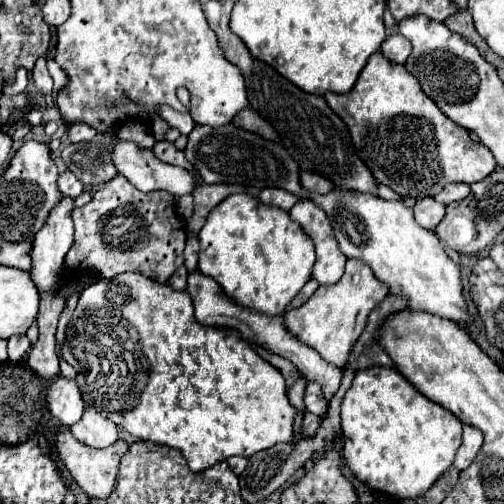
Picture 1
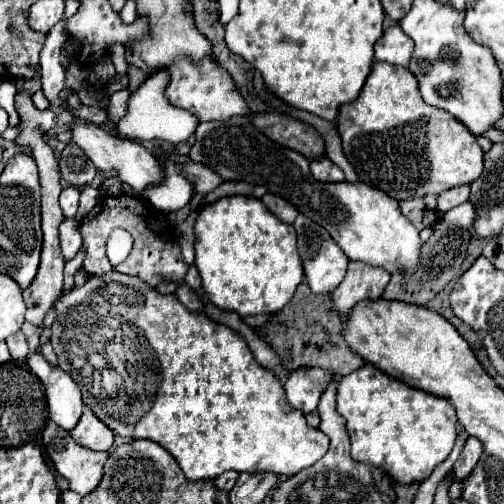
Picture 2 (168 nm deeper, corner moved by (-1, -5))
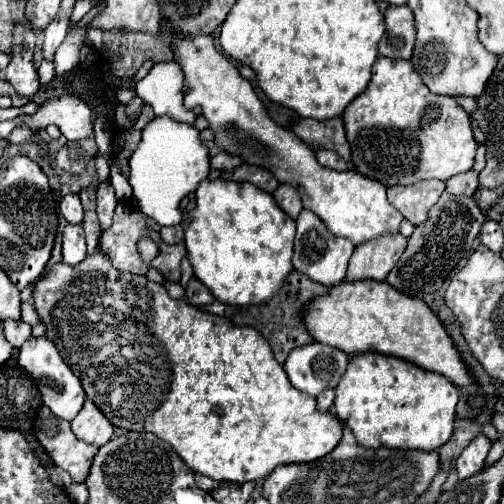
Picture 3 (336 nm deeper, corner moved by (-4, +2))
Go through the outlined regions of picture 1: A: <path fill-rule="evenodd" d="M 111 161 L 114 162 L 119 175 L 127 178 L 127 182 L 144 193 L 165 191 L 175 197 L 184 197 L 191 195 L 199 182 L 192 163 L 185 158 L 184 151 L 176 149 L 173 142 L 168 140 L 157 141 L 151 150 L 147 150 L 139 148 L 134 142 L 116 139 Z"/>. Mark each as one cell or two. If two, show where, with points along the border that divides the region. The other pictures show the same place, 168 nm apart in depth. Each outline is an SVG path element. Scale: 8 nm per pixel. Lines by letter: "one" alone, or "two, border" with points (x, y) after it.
A: two, border (151, 149), (163, 161), (185, 167), (193, 172)

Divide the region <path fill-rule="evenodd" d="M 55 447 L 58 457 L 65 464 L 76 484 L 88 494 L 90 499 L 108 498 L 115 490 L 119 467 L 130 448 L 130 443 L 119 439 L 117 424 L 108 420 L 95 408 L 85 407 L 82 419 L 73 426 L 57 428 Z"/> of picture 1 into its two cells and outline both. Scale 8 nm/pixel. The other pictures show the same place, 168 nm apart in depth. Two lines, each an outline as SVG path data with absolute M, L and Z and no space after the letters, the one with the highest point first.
M87 406L80 422L69 426L69 429L76 440L91 446L91 448L107 448L119 440L117 424L105 418L95 408Z
M67 426L58 427L57 432L55 447L58 450L58 457L65 464L76 484L88 494L90 499L108 498L115 490L122 457L131 444L119 439L107 448L96 449L76 440Z

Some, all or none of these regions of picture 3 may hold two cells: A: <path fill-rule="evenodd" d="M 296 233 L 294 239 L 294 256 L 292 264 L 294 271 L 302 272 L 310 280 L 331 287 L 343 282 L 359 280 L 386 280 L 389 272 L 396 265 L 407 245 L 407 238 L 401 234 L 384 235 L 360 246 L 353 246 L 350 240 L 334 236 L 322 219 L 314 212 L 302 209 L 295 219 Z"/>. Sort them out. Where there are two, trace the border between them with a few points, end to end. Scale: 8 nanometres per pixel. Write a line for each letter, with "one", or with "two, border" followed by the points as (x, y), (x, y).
A: two, border (355, 247), (348, 260), (343, 280)

